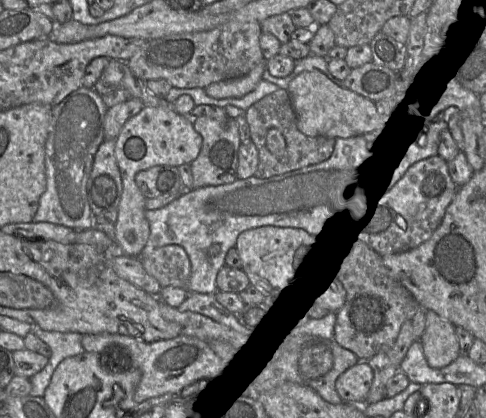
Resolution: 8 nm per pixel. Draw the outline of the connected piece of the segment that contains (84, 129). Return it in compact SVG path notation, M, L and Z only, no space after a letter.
M80 87L50 109L45 148L46 190L40 197L34 223L53 223L74 230L95 228L96 216L88 201L87 184L94 156L106 139L104 121L107 109L102 97L87 87Z

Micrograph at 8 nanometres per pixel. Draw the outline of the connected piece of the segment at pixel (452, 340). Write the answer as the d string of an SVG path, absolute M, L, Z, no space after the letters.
M426 310L425 330L419 341L429 366L445 367L461 354L455 328L453 323L434 311Z

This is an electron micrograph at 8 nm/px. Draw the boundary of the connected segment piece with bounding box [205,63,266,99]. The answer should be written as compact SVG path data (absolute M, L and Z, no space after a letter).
M265 63L254 67L247 75L213 83L205 88L207 95L216 99L240 98L255 89L262 80Z

